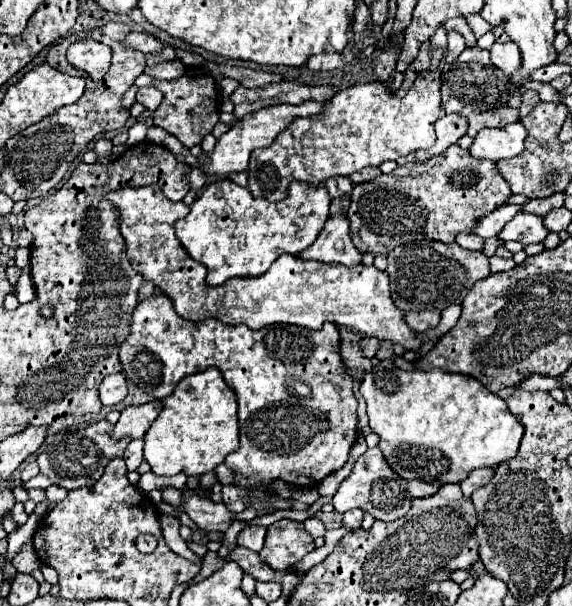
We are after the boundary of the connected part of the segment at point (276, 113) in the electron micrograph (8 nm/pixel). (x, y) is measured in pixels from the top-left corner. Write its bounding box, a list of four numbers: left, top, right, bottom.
[197,102,323,176]

